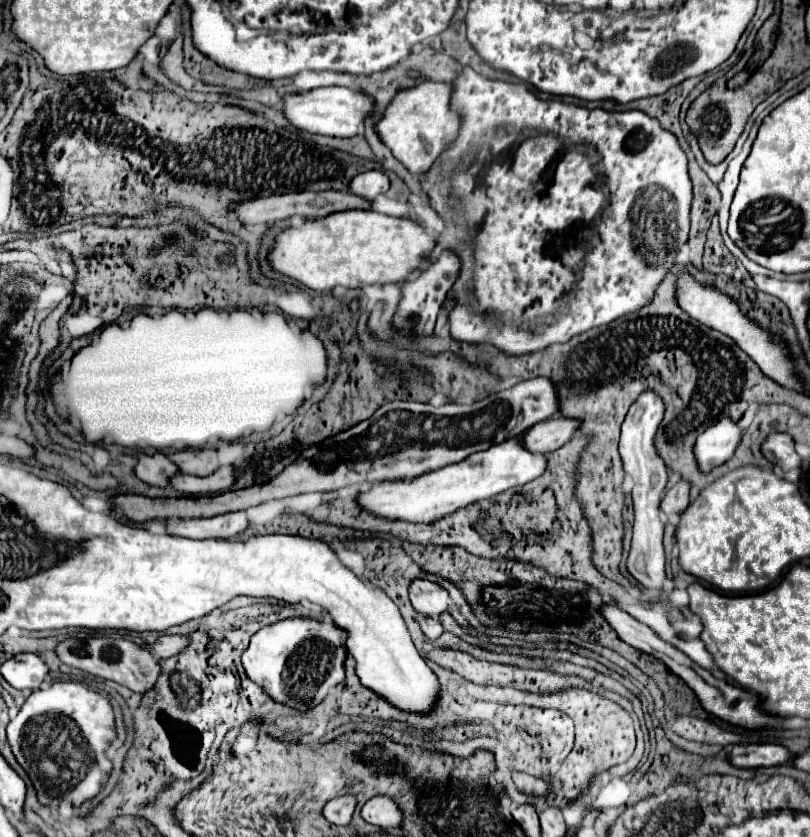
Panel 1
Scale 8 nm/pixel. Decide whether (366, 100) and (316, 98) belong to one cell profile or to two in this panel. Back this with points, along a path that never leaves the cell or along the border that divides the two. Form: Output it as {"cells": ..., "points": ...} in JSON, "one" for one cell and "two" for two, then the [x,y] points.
{"cells":"one","points":[[341,95]]}

